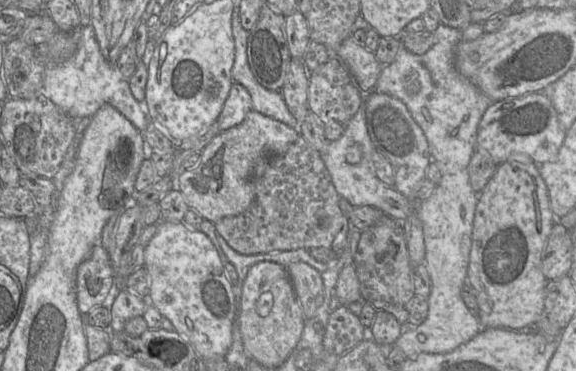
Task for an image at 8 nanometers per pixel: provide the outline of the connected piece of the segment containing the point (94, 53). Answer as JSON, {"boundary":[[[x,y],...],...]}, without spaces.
{"boundary":[[[91,24],[79,27],[77,30],[76,53],[60,64],[50,59],[46,61],[41,93],[72,120],[92,117],[103,105],[110,104],[140,132],[144,133],[148,124],[148,116],[143,104],[134,98],[128,79],[123,76],[116,64],[105,59]]]}

